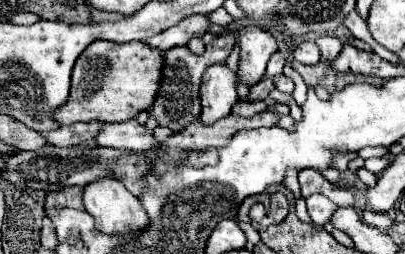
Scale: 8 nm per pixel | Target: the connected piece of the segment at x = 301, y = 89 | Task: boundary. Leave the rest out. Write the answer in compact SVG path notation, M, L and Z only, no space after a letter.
M287 62L283 68L283 74L291 78L295 84L294 92L292 93L294 100L299 106L302 106L306 101L308 87L303 78L296 72L290 62Z

